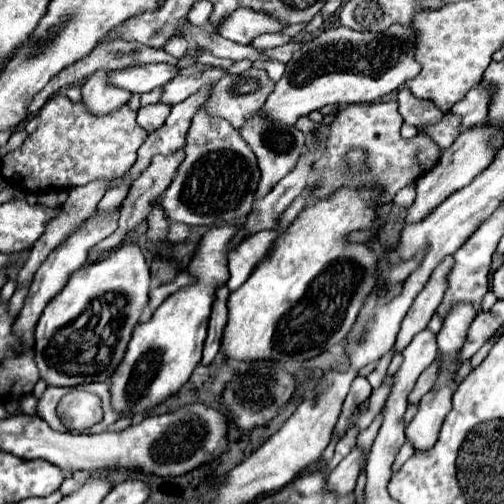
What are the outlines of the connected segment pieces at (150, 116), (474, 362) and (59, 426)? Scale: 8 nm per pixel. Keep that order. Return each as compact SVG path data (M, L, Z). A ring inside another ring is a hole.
M155 103L155 105L147 105L147 107L141 107L139 113L137 113L137 123L147 131L147 133L153 133L155 129L159 129L165 119L169 115L169 105L161 105L161 103Z
M497 331L497 333L495 333L495 335L493 335L493 337L491 337L491 339L489 339L489 341L487 341L487 343L485 343L485 345L483 345L483 347L481 347L481 349L479 349L479 351L477 351L477 353L475 353L475 355L473 355L473 357L471 357L471 367L477 367L477 365L479 365L479 363L481 363L481 361L483 361L483 357L485 357L485 355L487 355L487 351L489 351L489 349L491 349L491 345L493 345L493 343L495 343L495 339L497 339L497 337L499 337L499 335L501 335L501 333L499 333L499 331Z
M47 387L45 393L43 393L43 397L37 403L37 415L43 421L47 421L49 427L55 429L55 431L65 431L61 419L55 413L55 407L57 407L57 403L59 403L59 399L63 395L65 395L65 387Z

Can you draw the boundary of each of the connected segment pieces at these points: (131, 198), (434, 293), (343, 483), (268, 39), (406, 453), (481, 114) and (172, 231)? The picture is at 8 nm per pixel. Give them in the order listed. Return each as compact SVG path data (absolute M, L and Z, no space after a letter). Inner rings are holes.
M177 149L177 151L171 153L171 155L155 155L155 157L151 159L149 167L133 181L133 185L131 185L131 189L129 189L129 195L125 197L125 201L123 201L123 205L121 205L121 209L119 209L119 227L117 227L117 231L115 231L113 235L109 235L105 241L97 243L97 245L91 249L91 253L89 253L85 265L91 265L93 261L99 259L101 253L111 251L111 249L115 249L117 245L121 245L123 239L125 239L125 235L127 235L129 231L133 231L141 221L147 219L147 213L149 213L149 209L151 209L151 201L155 201L155 199L171 185L171 181L173 181L173 177L175 177L175 173L177 173L177 169L179 169L179 165L181 165L183 159L185 159L185 151L183 151L183 149Z
M447 257L435 271L433 275L429 277L427 285L423 287L423 291L415 297L411 309L407 311L403 323L401 323L401 329L399 329L399 335L397 335L397 341L393 345L393 353L401 353L409 343L411 339L423 331L427 327L427 323L431 321L437 305L441 303L441 297L447 289L447 273L453 265L453 257Z
M357 447L329 473L327 477L327 487L329 491L339 493L339 497L345 497L349 493L353 493L357 477L361 473L363 463L367 461L367 455L363 451L359 451Z
M279 33L277 34L263 34L256 37L251 45L257 49L271 49L282 46L290 42L291 39Z
M407 441L403 447L401 447L401 451L397 453L397 457L395 457L395 463L393 463L393 473L397 473L397 469L401 469L401 465L409 459L413 455L413 445Z
M473 87L461 101L457 101L447 113L461 117L461 131L467 131L475 125L481 125L487 117L487 105L491 101L489 91Z
M171 223L171 227L169 227L169 241L173 245L181 245L189 237L189 231L191 231L191 227L185 225L185 223Z

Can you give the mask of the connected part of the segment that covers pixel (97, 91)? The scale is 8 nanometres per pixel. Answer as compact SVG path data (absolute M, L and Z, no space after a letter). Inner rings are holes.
M93 73L83 85L81 85L81 103L89 109L93 115L107 115L125 105L131 97L125 89L115 89L107 85L107 73Z

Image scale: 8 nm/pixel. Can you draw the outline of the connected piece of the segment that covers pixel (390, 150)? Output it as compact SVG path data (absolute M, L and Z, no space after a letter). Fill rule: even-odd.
M369 103L369 105L347 105L337 111L335 121L331 123L329 131L329 141L325 141L325 151L319 157L319 161L313 165L317 175L316 190L311 195L311 201L325 199L335 191L339 185L357 185L361 187L363 183L379 183L381 185L381 201L391 203L395 193L403 189L407 183L415 181L421 177L421 173L429 171L441 153L441 149L425 135L417 135L415 139L403 139L399 135L401 129L401 115L397 111L397 103ZM351 149L363 149L367 159L365 159L365 169L367 173L361 175L349 175L349 165L345 161L345 155Z

